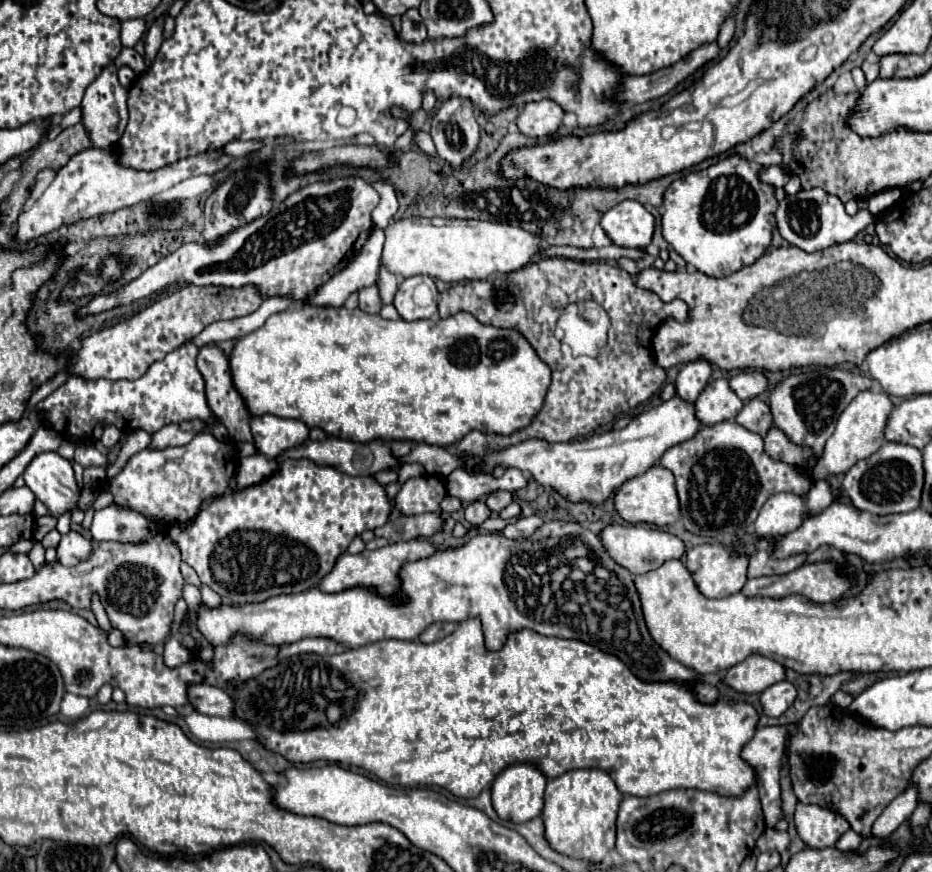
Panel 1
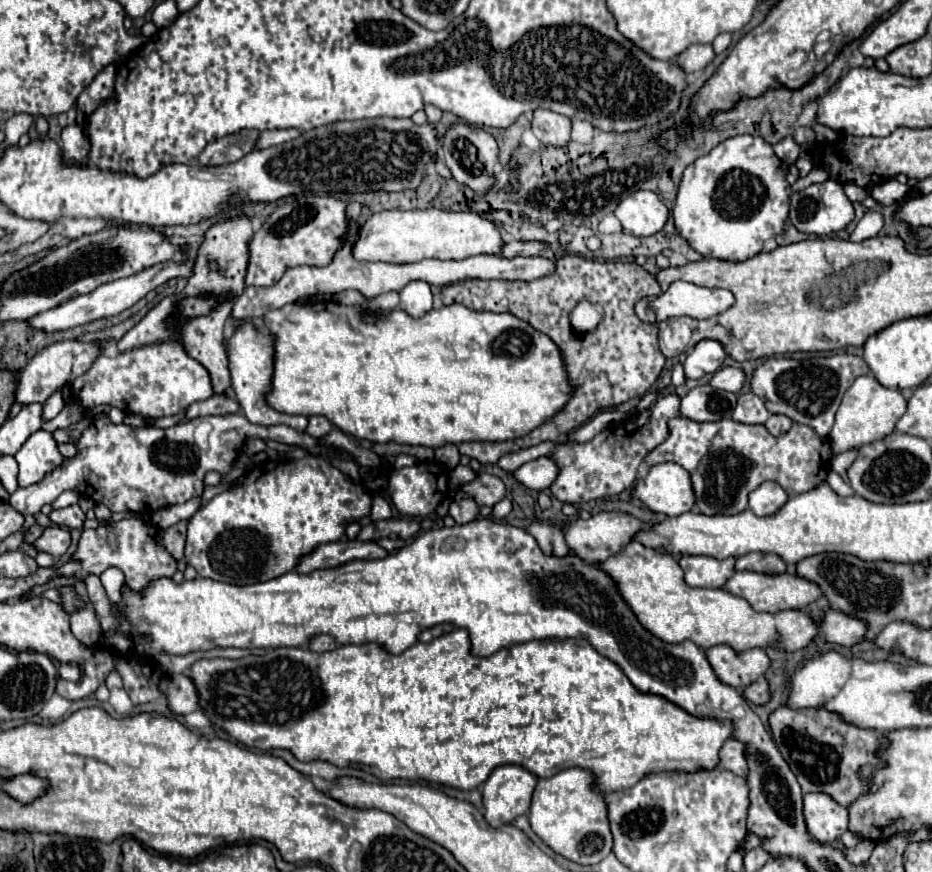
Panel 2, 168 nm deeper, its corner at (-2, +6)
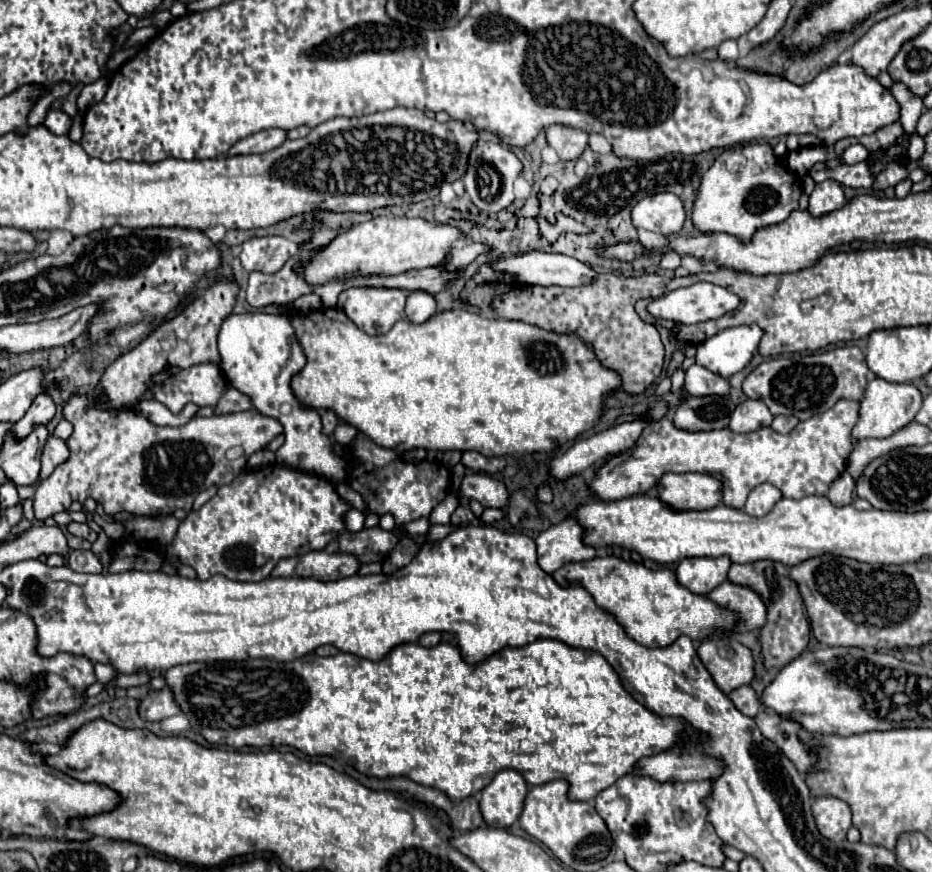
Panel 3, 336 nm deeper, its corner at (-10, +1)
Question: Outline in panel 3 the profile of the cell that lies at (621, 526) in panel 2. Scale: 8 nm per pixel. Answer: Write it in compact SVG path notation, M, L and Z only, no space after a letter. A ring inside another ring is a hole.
M566 519L536 537L538 545L538 565L546 573L554 573L570 561L590 561L598 555L598 549L582 541L584 527L578 519Z

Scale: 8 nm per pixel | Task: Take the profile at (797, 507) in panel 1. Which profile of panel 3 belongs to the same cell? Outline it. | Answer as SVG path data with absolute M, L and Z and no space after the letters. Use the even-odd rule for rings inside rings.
M764 483L764 485L758 485L750 495L748 495L748 501L746 501L746 507L744 511L752 517L764 517L766 513L770 513L770 509L776 505L776 501L782 497L782 491L776 489L774 485L770 483Z

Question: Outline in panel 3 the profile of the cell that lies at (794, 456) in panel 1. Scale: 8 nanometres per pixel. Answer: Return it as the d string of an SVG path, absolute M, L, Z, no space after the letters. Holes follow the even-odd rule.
M776 415L774 421L772 421L772 429L778 431L778 433L790 433L794 427L798 425L798 419L796 417L788 417L788 415Z

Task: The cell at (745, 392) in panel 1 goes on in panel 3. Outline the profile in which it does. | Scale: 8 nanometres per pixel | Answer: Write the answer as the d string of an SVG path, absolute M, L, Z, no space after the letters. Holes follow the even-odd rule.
M692 365L686 371L686 383L684 383L684 391L692 397L706 397L706 395L730 395L730 381L724 377L718 377L716 373L700 367L700 365Z

